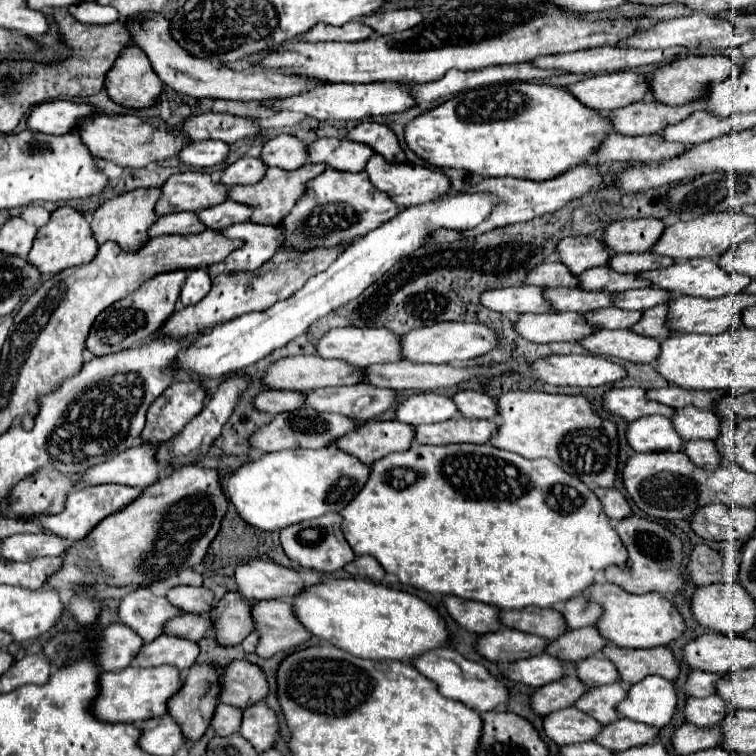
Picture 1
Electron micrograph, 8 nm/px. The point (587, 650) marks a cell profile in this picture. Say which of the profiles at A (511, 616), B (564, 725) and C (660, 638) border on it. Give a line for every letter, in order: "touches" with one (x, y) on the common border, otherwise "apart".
A: touches (559, 636)
B: apart
C: touches (602, 634)

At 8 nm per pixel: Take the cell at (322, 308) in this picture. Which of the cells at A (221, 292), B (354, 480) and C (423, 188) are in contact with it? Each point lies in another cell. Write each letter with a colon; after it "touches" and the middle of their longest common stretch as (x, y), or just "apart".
A: touches (276, 301)
B: apart
C: touches (425, 202)

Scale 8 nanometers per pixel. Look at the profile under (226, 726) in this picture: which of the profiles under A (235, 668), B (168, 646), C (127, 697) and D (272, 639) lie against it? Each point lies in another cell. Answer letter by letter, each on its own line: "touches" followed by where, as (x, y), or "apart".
A: touches (232, 705)
B: apart
C: apart
D: apart

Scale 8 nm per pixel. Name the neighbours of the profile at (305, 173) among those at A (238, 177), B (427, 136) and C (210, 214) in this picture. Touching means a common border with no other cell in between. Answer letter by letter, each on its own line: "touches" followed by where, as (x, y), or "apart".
A: touches (250, 183)
B: apart
C: touches (244, 204)

